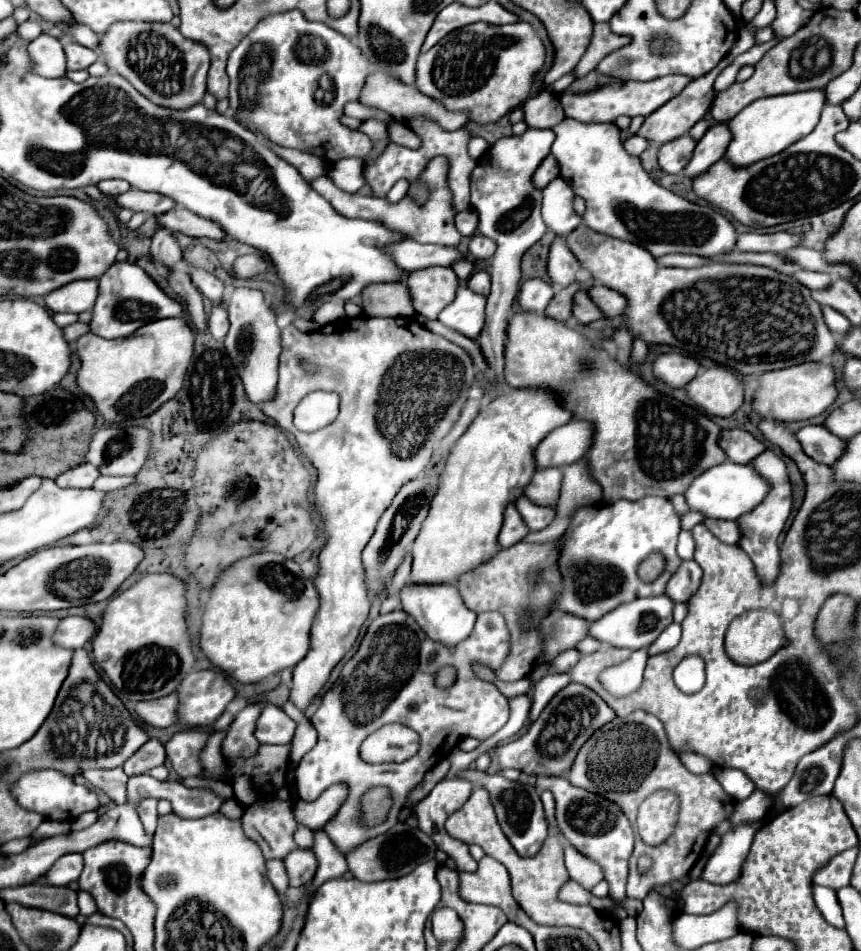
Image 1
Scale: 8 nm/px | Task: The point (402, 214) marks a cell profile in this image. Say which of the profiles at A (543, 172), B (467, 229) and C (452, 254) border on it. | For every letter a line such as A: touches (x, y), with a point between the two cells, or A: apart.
A: apart
B: touches (455, 225)
C: touches (430, 242)

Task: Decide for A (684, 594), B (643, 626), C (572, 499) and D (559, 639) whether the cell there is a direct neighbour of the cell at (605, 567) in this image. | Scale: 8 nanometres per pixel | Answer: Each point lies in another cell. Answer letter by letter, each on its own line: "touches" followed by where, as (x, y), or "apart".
A: touches (671, 575)
B: touches (627, 602)
C: touches (575, 513)
D: touches (572, 613)

